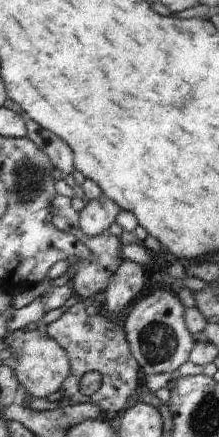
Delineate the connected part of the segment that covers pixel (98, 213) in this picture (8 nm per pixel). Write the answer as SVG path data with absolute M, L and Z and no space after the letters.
M104 194L100 199L90 200L81 211L81 226L88 235L98 237L109 231L123 210L119 203Z

